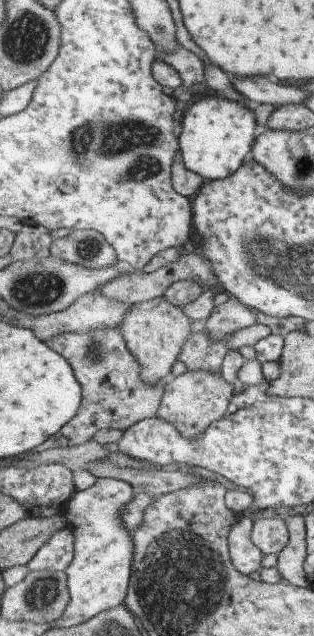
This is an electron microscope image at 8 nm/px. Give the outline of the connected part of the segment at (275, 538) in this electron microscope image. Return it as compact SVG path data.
M277 517L257 519L254 521L252 539L265 554L279 554L290 543L287 521Z

